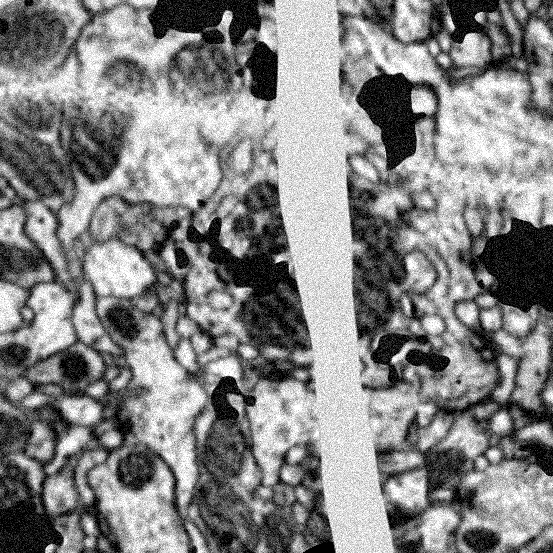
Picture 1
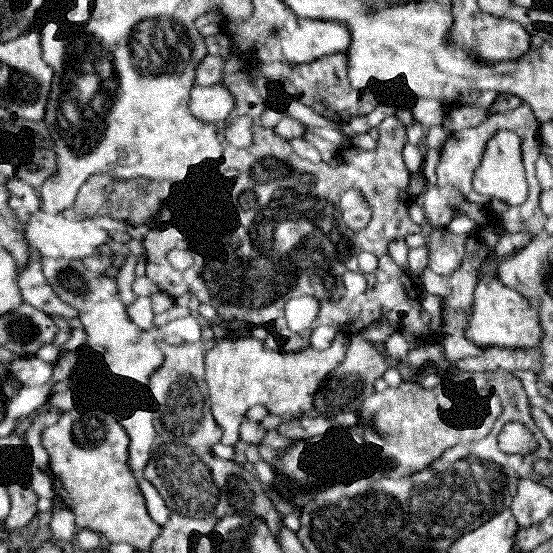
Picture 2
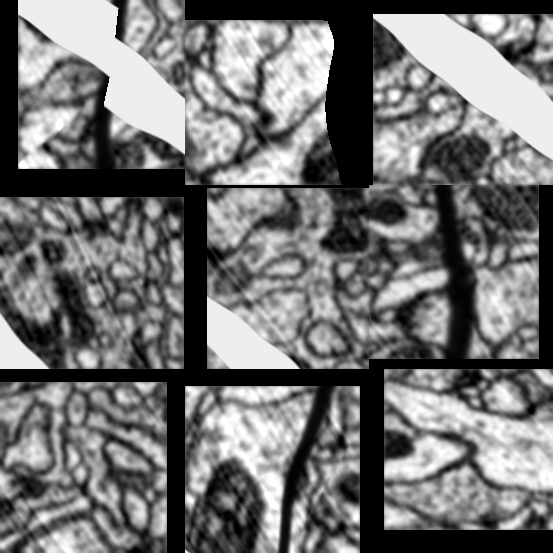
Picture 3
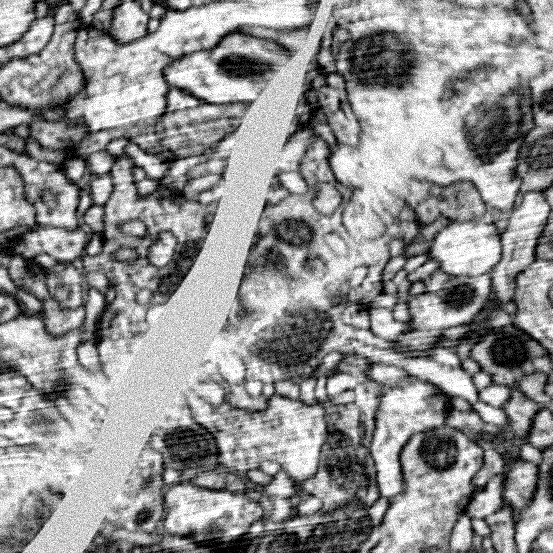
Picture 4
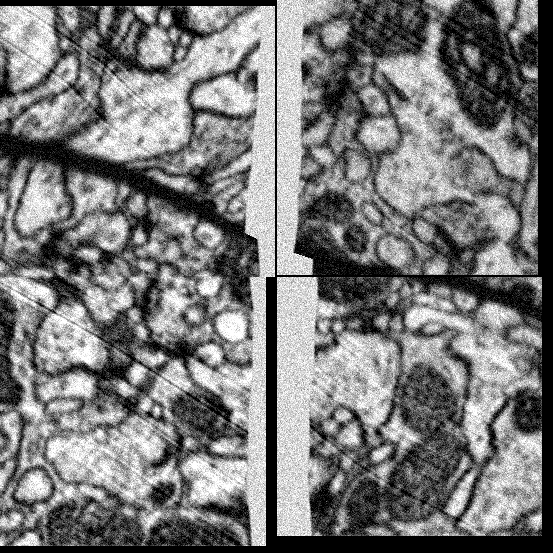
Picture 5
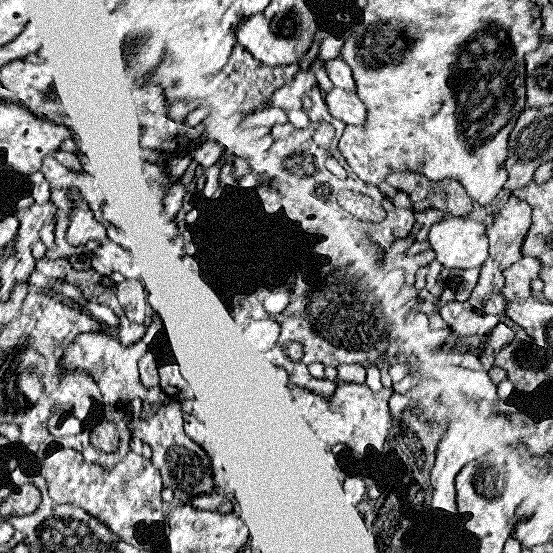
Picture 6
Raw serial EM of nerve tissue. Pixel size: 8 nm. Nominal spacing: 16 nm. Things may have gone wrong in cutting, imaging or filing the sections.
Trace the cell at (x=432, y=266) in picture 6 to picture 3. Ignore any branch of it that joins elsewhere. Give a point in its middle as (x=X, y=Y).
(x=412, y=196)

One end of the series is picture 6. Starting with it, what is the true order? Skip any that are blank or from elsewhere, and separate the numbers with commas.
6, 3, 4, 5, 2, 1

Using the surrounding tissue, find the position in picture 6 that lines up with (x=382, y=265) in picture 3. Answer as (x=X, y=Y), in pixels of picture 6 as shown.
(x=491, y=357)

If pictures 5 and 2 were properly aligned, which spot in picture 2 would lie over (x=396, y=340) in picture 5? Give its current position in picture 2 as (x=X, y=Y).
(x=206, y=350)

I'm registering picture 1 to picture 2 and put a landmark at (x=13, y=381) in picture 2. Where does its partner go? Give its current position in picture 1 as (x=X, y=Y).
(x=63, y=420)

